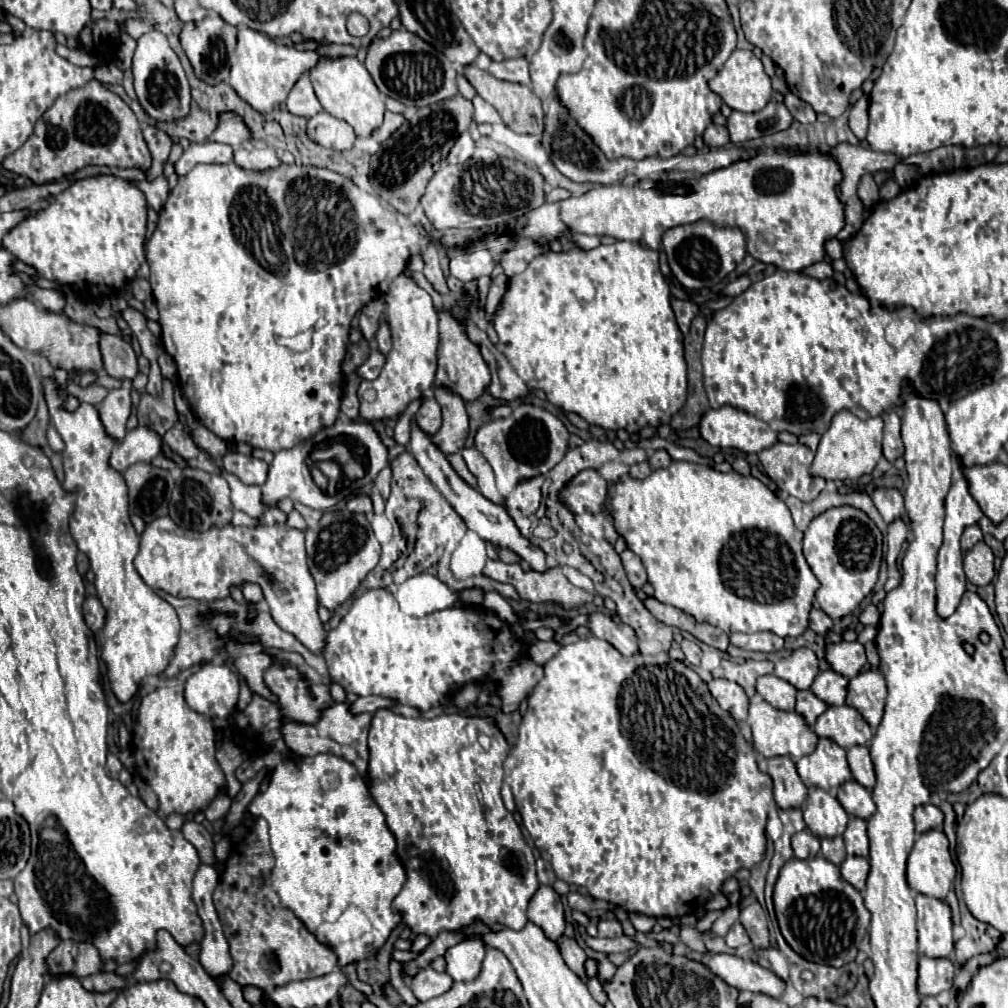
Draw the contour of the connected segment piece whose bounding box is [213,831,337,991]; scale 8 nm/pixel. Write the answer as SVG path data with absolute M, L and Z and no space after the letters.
M251 831L233 845L225 871L213 893L233 957L229 977L239 985L255 985L263 991L273 991L291 981L319 977L337 967L337 955L331 947L323 947L323 943L303 927L303 921L295 919L293 911L281 907L279 897L271 887L271 867L275 867L275 859L269 845L261 843L257 833Z

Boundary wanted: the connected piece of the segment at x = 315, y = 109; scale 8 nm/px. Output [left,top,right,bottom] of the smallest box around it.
[287,75,321,117]

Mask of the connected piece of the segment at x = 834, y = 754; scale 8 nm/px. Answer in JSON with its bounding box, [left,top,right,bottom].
[797,739,851,791]

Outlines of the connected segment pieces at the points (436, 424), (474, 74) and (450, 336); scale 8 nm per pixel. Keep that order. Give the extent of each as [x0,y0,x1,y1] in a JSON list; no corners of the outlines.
[[413,397,441,435],[465,65,545,139],[435,307,491,401]]

